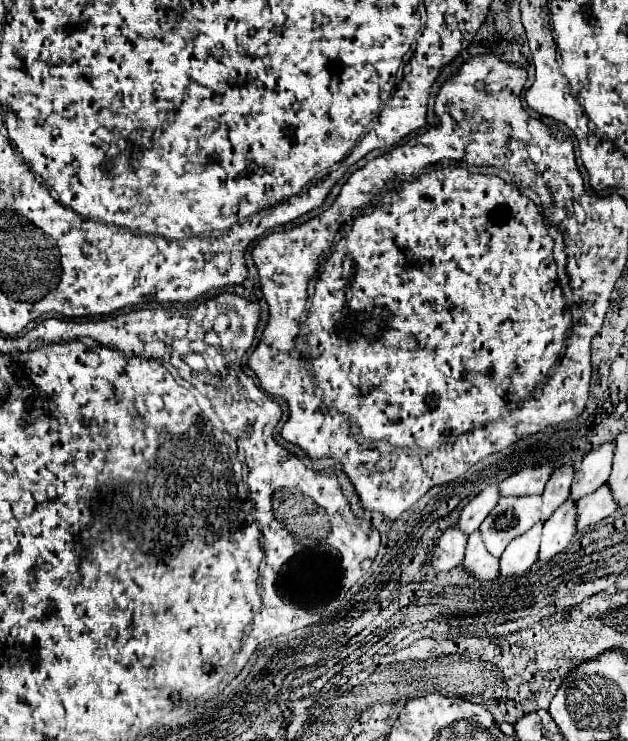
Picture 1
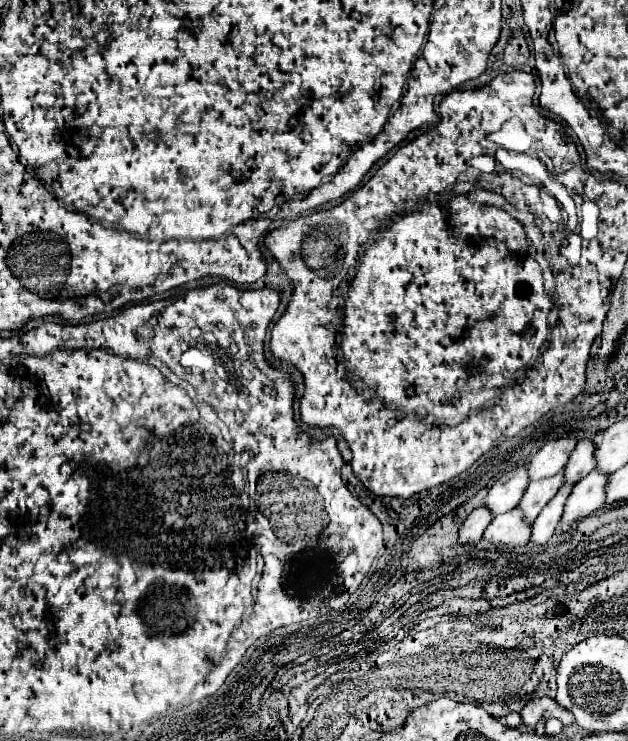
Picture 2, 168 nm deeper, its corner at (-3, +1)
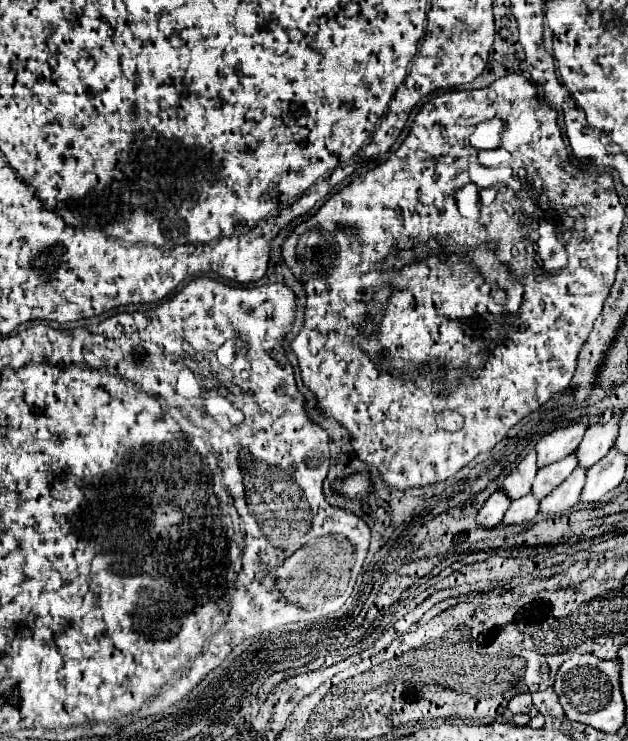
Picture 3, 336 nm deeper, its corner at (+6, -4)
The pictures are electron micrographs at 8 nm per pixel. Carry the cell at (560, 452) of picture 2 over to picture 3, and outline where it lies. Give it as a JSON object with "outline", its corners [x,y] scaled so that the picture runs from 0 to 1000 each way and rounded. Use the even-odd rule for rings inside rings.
{"outline":[[[912,570],[906,575],[887,578],[877,586],[865,588],[855,596],[855,626],[871,629],[884,621],[893,621],[896,615],[906,615],[906,610],[916,610],[935,578],[938,572],[932,570]]]}

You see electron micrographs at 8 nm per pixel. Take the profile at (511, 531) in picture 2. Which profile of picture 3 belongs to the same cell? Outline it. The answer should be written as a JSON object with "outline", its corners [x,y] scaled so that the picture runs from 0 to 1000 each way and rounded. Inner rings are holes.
{"outline":[[[842,664],[839,669],[833,669],[826,675],[817,675],[817,680],[807,688],[807,696],[801,699],[801,704],[804,707],[836,710],[839,704],[849,704],[849,699],[855,696],[855,691],[858,691],[858,677],[852,675],[849,664]]]}

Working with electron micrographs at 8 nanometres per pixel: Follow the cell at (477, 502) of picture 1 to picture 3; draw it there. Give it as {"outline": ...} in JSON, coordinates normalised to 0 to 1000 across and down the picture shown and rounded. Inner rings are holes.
{"outline":[[[846,607],[830,623],[826,629],[817,634],[817,640],[811,640],[801,648],[801,661],[807,667],[814,667],[817,675],[823,675],[826,669],[836,669],[846,656],[849,656],[849,645],[855,640],[855,613],[852,607]]]}

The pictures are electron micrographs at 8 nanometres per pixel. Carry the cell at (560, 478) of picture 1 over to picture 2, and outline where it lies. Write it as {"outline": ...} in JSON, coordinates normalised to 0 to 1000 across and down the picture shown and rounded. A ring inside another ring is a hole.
{"outline":[[[924,595],[917,606],[911,609],[901,630],[898,630],[898,652],[917,655],[924,646],[930,646],[943,633],[946,633],[946,598],[939,595]]]}

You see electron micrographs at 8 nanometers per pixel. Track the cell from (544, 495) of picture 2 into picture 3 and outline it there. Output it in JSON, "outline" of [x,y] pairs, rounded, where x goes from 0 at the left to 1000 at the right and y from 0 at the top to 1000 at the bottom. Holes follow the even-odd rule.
{"outline":[[[909,610],[906,615],[900,615],[896,621],[887,621],[881,626],[871,626],[865,632],[858,632],[855,645],[849,650],[849,664],[852,669],[858,669],[858,675],[865,675],[871,667],[877,667],[881,659],[887,659],[912,634],[919,632],[919,615],[916,610]]]}

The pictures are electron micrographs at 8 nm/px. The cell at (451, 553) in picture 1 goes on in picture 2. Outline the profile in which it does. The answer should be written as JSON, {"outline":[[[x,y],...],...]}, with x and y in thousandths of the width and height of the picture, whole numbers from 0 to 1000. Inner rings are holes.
{"outline":[[[761,684],[755,687],[732,709],[729,714],[729,733],[732,735],[748,735],[748,733],[758,733],[768,719],[771,719],[771,711],[783,703],[783,698],[777,695],[774,684]]]}

